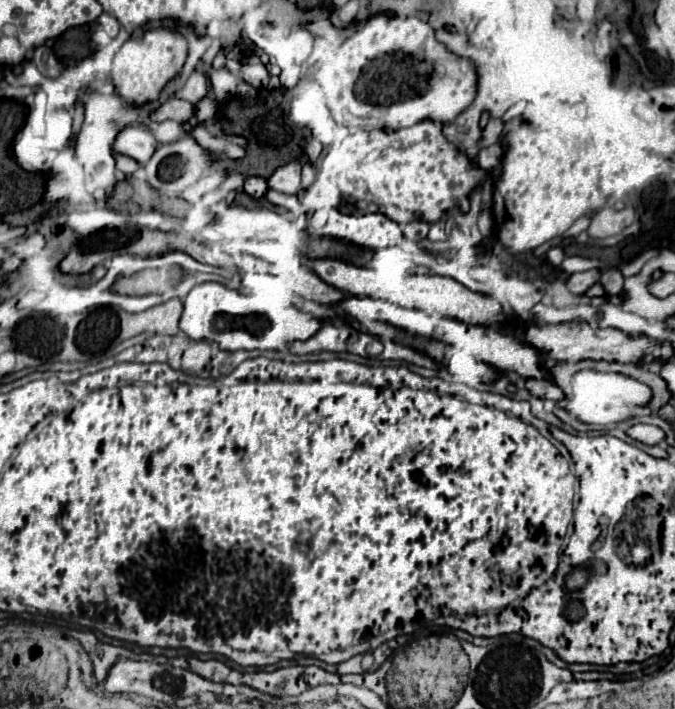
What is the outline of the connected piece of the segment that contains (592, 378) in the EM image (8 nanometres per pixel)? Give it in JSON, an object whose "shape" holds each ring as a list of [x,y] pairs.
{"shape":[[[579,370],[569,386],[559,386],[565,394],[565,398],[559,402],[563,410],[567,410],[571,416],[585,424],[617,424],[621,420],[631,418],[631,410],[645,408],[651,400],[649,386],[627,378],[623,374],[611,374],[611,372],[595,372],[595,370]]]}

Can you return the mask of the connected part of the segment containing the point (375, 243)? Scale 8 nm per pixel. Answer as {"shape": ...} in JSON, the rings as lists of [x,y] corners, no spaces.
{"shape":[[[335,212],[335,218],[339,220],[339,228],[333,232],[333,238],[341,238],[371,250],[393,246],[403,240],[399,226],[379,212],[365,216],[343,216]]]}

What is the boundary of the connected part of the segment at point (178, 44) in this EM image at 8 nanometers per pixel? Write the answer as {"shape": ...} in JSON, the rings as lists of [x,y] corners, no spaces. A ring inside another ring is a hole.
{"shape":[[[171,28],[147,30],[139,38],[129,38],[113,60],[111,76],[115,92],[119,92],[129,104],[137,106],[155,100],[161,88],[183,68],[183,62],[187,58],[187,46],[187,38]]]}

